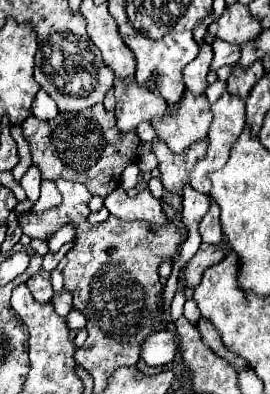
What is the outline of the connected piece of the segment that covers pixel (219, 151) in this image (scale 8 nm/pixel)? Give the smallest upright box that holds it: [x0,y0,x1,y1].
[190,91,246,193]

